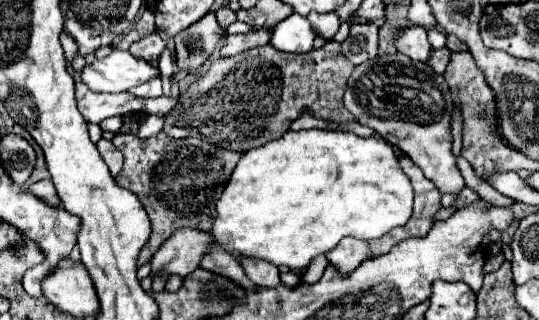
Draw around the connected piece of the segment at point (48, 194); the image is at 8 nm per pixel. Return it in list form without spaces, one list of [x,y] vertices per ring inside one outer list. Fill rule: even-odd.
[[[51,179],[37,181],[37,183],[29,185],[27,191],[29,191],[31,195],[37,195],[37,199],[41,199],[43,203],[47,203],[47,205],[51,205],[51,207],[61,207],[61,199],[57,197],[57,191],[55,191]]]

